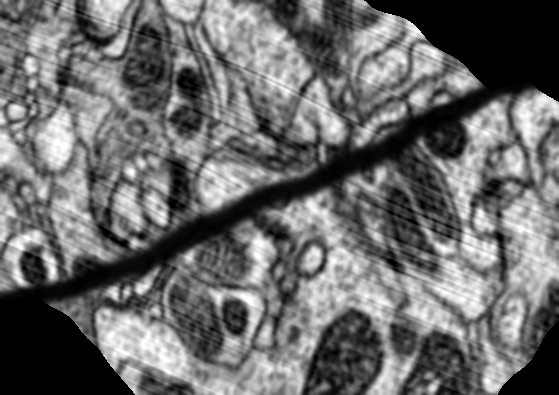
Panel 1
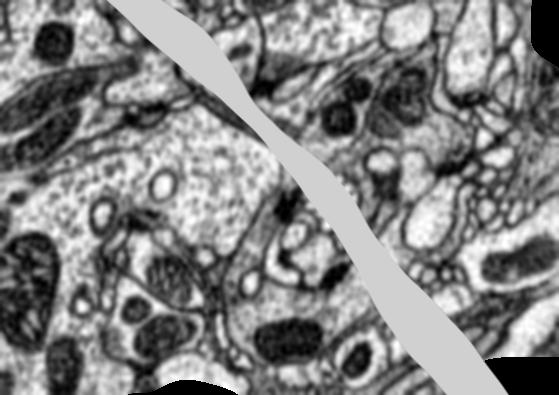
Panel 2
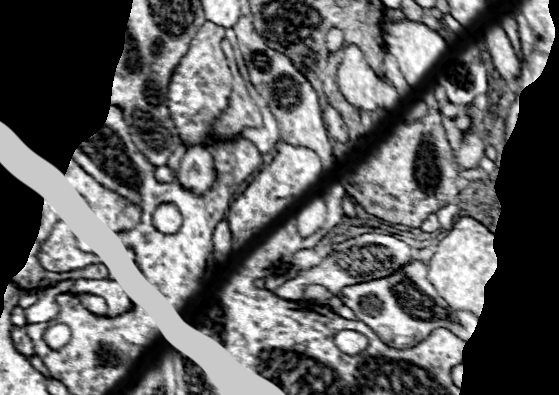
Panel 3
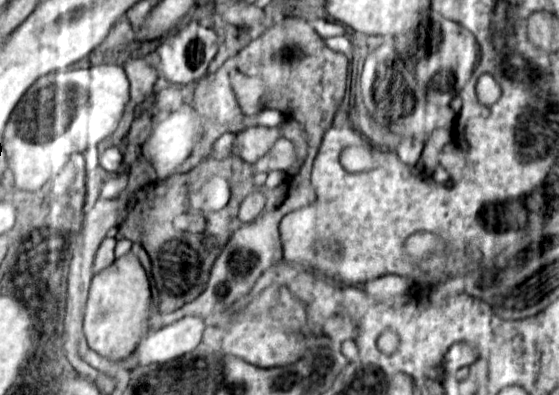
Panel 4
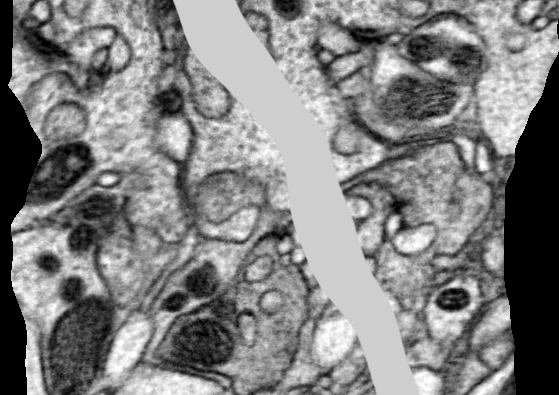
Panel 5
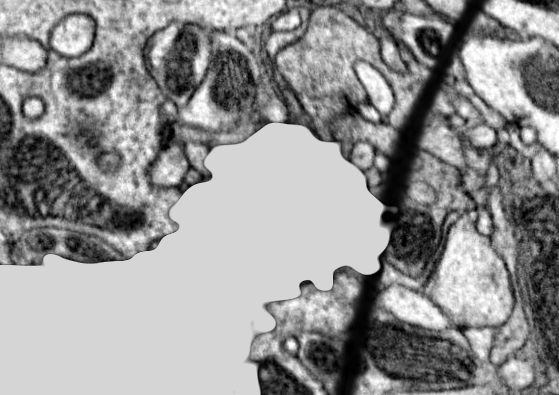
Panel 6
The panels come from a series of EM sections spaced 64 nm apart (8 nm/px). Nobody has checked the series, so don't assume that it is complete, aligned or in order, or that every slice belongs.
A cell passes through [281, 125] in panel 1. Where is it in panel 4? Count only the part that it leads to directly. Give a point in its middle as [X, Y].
[265, 342]

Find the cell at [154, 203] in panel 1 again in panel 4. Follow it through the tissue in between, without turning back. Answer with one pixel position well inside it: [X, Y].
[282, 155]

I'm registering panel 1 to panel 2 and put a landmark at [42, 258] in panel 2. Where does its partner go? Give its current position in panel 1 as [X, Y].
[344, 330]

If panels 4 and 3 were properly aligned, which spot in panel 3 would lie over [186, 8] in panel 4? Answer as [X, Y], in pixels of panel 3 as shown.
[499, 80]

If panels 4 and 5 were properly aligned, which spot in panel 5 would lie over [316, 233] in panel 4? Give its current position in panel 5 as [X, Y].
[234, 203]

